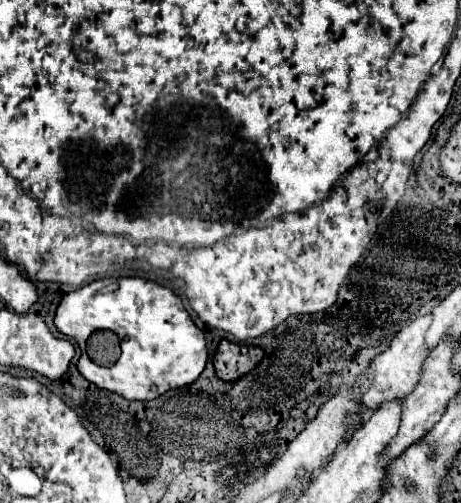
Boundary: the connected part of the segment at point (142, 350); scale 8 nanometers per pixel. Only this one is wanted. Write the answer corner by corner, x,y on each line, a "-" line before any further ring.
106,277
70,291
56,309
54,325
60,333
78,343
82,351
82,357
78,359
78,371
82,377
100,389
122,395
128,401
150,401
168,389
190,385
200,377
208,361
204,331
196,327
184,309
182,299
172,289
142,277

